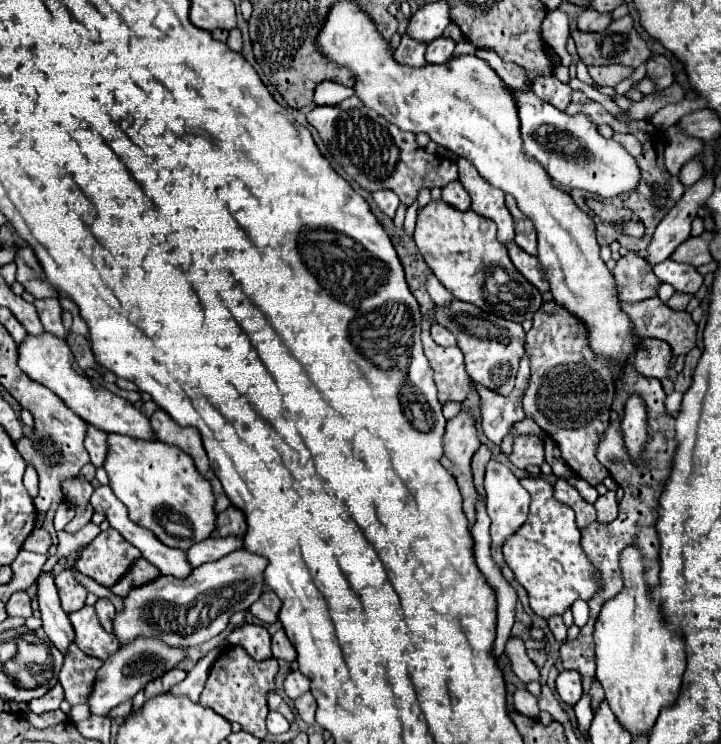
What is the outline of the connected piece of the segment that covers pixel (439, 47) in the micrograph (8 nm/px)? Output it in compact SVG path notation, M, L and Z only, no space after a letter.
M441 35L441 37L437 37L429 43L425 59L431 61L431 63L445 63L447 59L451 59L453 49L455 49L455 41Z

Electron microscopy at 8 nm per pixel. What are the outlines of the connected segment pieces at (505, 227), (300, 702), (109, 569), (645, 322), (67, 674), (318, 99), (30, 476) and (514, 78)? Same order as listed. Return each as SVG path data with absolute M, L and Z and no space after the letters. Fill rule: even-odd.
M459 159L457 165L459 165L459 181L471 195L471 209L481 217L493 219L497 223L497 239L501 243L513 241L515 225L511 213L505 207L505 193L491 187L491 183L487 183L467 159Z
M305 693L305 695L301 695L299 699L295 699L295 709L297 709L299 717L301 717L307 725L313 725L313 723L315 723L317 703L315 703L315 697L313 697L311 693Z
M109 527L85 545L81 557L75 561L75 567L83 575L93 577L97 583L111 587L139 557L141 553Z
M659 297L643 303L621 303L621 307L631 317L635 331L641 331L641 337L667 341L675 357L695 347L697 323L691 319L691 313L675 311Z
M75 643L69 645L63 667L59 671L59 683L65 689L65 699L71 705L83 703L91 683L95 681L95 671L101 667L103 661L85 655Z
M323 81L315 89L315 103L317 105L337 105L351 95L353 95L353 89L339 85L339 83L333 83L333 81Z
M27 463L27 469L25 469L23 483L25 483L25 487L27 487L29 495L31 495L31 497L35 497L35 495L37 495L37 471L35 471L35 469L33 469L33 465L29 465L29 463Z
M477 49L477 53L481 59L485 59L493 69L495 73L501 75L501 79L505 83L509 83L509 87L515 87L515 89L523 89L523 91L529 91L529 81L527 81L527 75L525 75L525 69L515 65L515 63L507 63L503 61L495 51L491 49Z

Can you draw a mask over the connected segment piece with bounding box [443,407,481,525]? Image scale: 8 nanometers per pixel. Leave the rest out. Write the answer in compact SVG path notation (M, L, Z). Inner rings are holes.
M463 407L453 419L447 421L443 445L445 445L445 457L449 457L455 463L455 469L451 473L455 473L455 479L457 479L461 495L463 495L463 511L467 513L467 519L473 525L477 493L475 493L469 463L471 463L473 453L479 449L481 441L477 437L475 417L473 417L471 409Z

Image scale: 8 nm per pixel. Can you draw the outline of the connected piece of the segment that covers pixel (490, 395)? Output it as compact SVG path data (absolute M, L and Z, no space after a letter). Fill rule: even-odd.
M527 355L521 359L515 389L507 397L497 395L497 393L473 383L481 395L483 431L489 439L491 439L491 435L495 439L503 439L513 423L525 419L525 411L523 411L521 401L523 401L523 393L527 389L527 383L529 383L529 357Z

